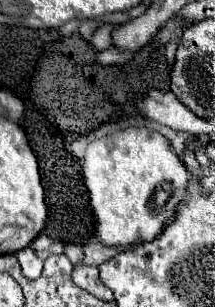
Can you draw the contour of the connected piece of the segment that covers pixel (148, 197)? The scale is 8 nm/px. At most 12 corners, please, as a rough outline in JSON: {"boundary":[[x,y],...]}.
{"boundary":[[135,126],[93,140],[83,176],[109,246],[157,238],[189,172]]}

